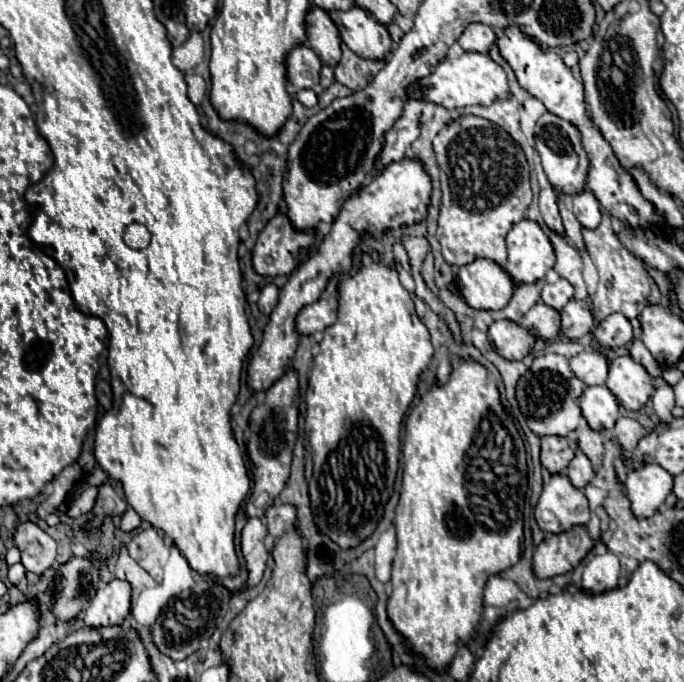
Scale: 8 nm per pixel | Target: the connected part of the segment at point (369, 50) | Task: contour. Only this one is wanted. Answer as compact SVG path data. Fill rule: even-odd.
M352 7L348 11L332 11L330 17L336 23L342 41L358 57L384 59L394 45L388 35L388 29L374 21L360 7Z

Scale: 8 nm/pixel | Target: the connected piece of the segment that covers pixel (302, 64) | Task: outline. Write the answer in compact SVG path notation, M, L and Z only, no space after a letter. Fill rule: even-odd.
M306 45L296 47L286 57L288 79L290 79L292 85L296 85L300 89L314 89L318 85L318 81L320 81L320 67L322 67L322 61Z

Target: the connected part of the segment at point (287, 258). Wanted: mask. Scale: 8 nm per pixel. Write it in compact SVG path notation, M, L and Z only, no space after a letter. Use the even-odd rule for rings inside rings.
M278 213L268 221L252 251L256 273L278 277L290 275L302 257L302 251L312 249L316 241L314 231L298 231L286 213Z

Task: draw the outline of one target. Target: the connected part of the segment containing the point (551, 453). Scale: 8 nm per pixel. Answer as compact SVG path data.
M542 437L540 463L548 473L564 473L568 463L574 459L578 447L576 441L568 437Z

